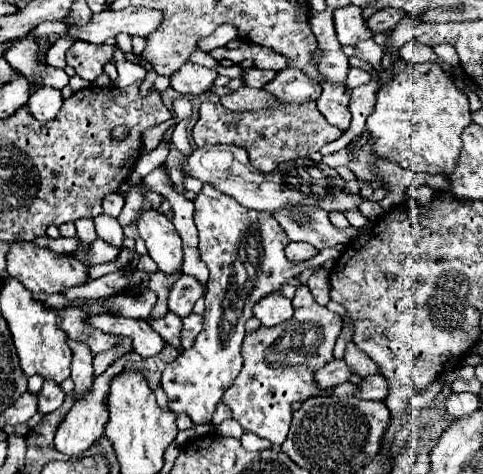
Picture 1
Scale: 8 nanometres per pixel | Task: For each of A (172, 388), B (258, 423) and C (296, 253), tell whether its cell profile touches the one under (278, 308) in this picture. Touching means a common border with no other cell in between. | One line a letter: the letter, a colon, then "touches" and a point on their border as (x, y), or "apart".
A: touches (262, 298)
B: touches (284, 320)
C: apart

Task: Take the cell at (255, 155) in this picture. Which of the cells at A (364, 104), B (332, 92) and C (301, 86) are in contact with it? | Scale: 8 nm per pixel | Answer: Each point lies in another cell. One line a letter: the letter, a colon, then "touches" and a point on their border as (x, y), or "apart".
A: touches (330, 142)
B: touches (325, 118)
C: touches (298, 103)

